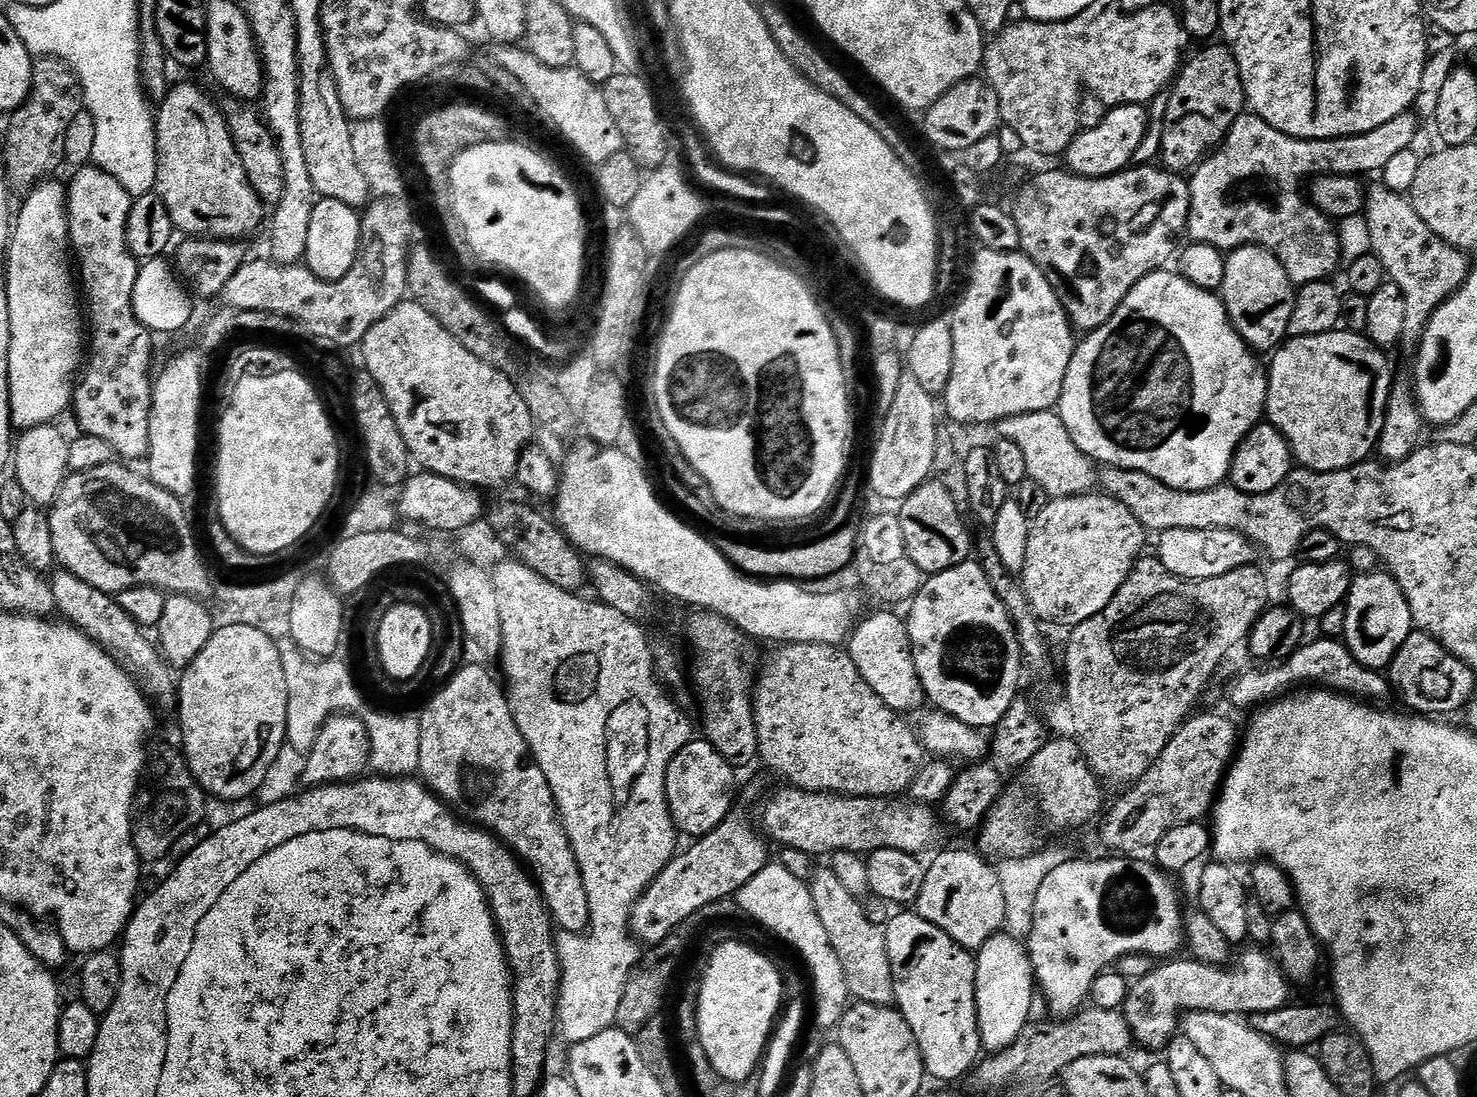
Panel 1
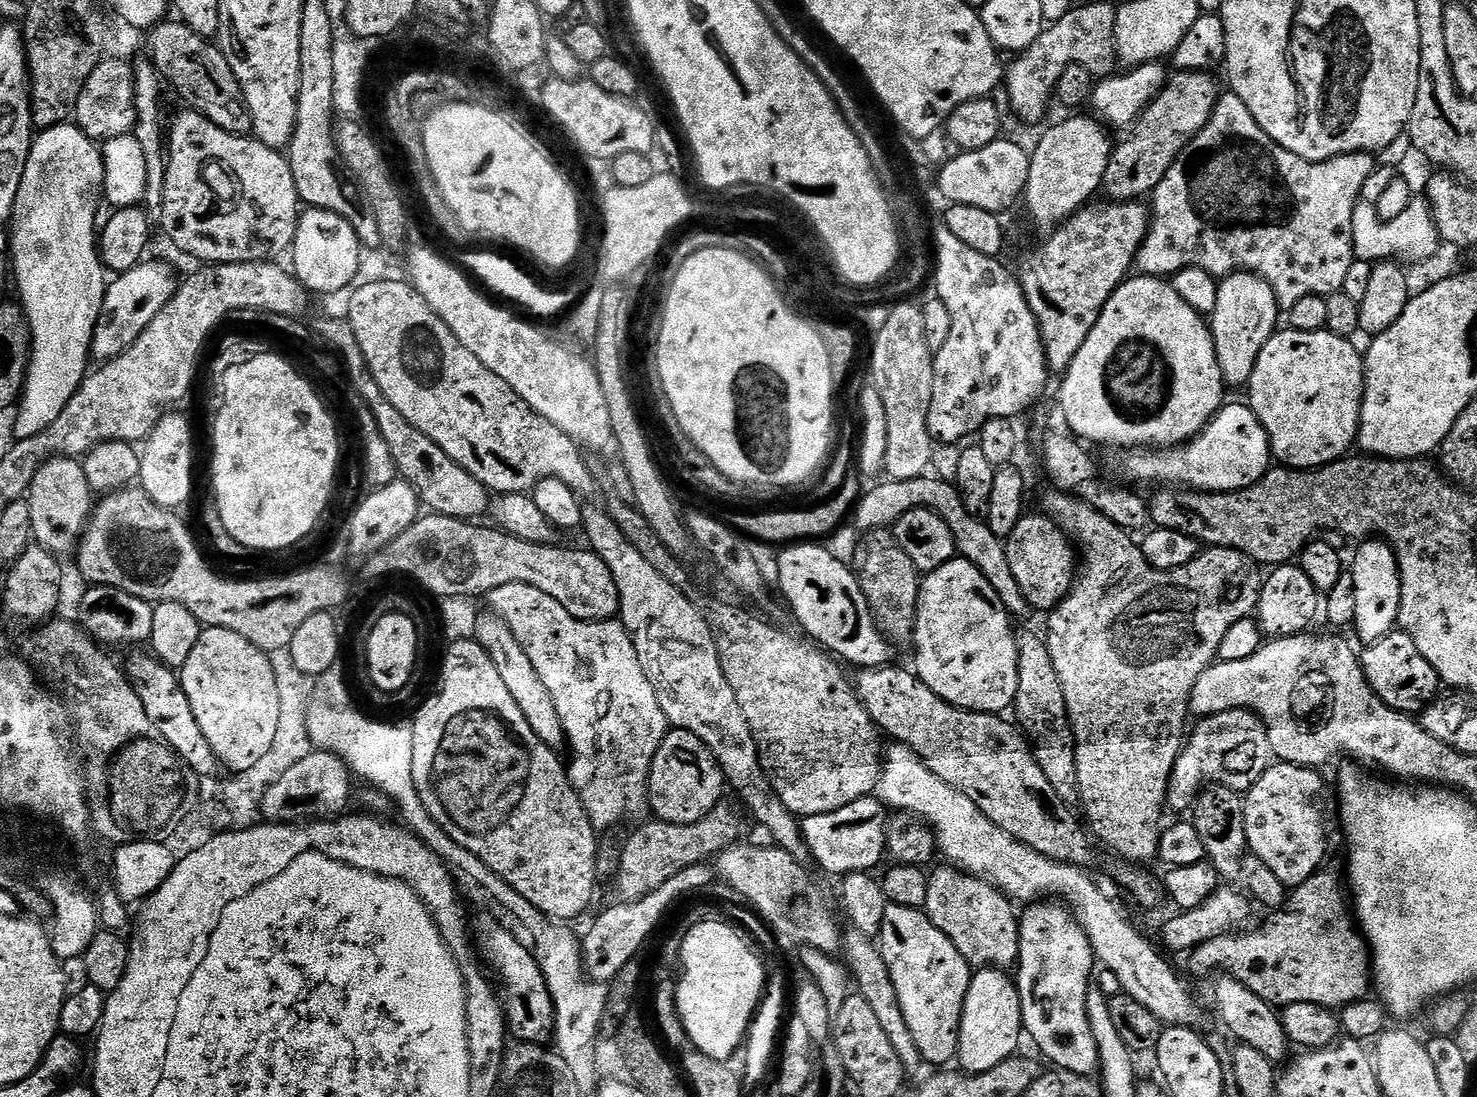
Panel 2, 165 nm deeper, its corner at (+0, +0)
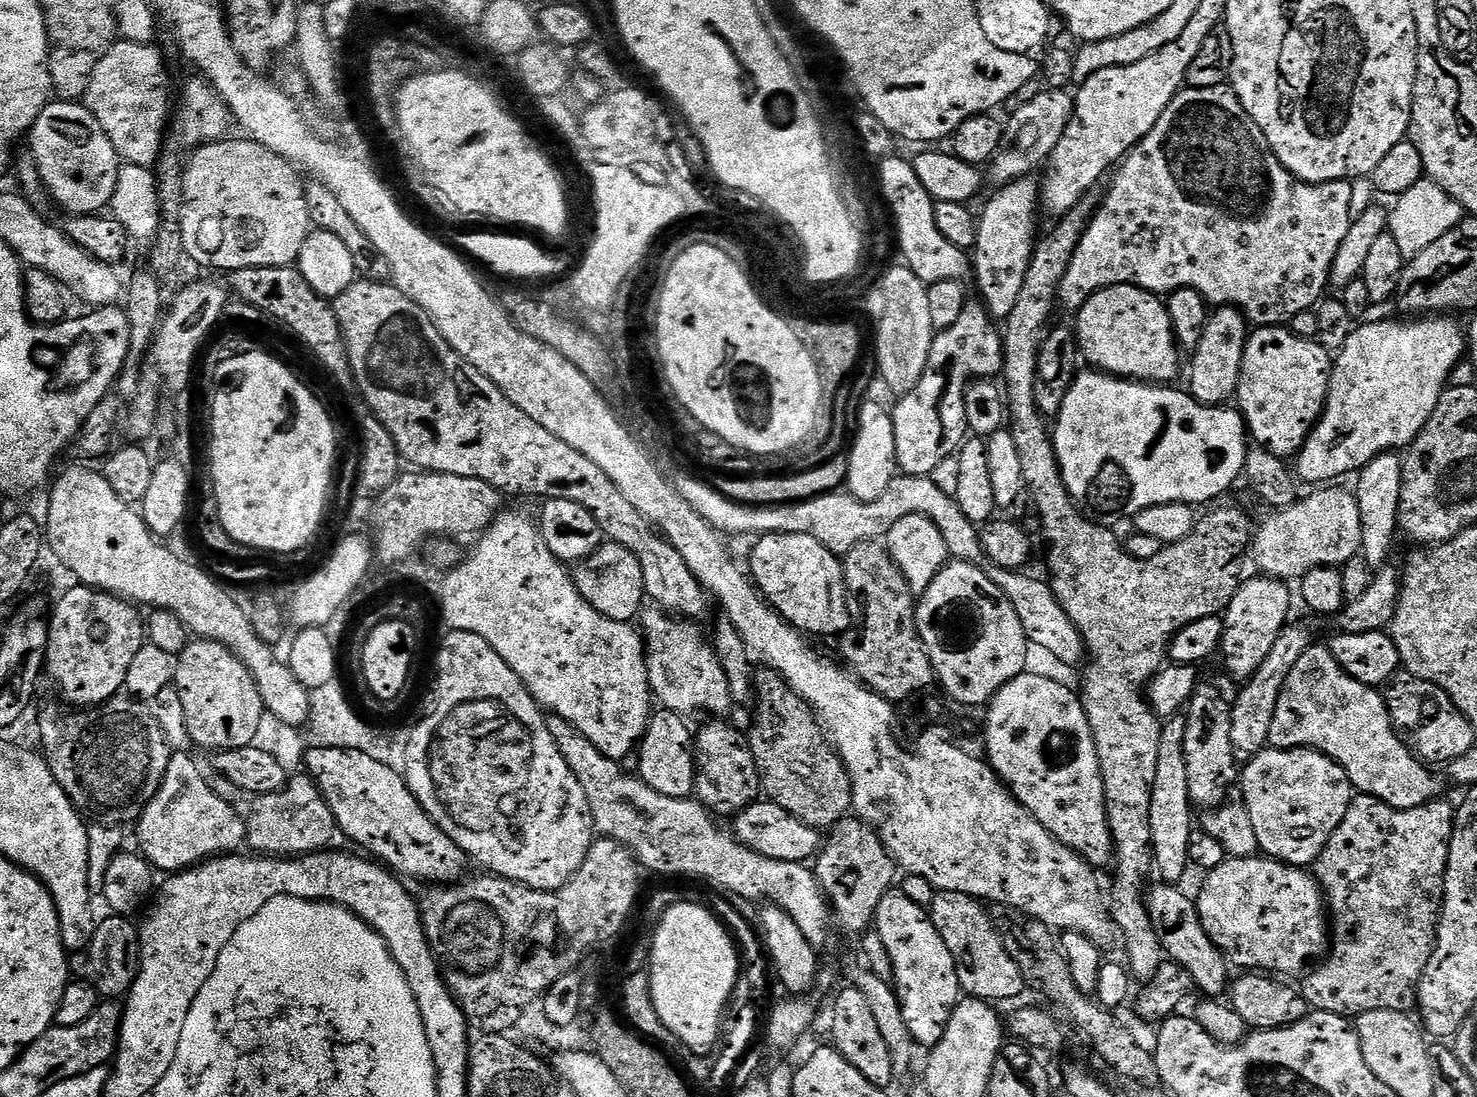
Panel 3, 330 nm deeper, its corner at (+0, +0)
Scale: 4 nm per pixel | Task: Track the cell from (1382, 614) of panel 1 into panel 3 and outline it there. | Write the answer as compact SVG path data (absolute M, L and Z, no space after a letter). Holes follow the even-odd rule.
M1396 454L1376 456L1365 468L1360 469L1354 495L1356 505L1362 514L1362 542L1360 550L1366 562L1374 570L1380 570L1389 563L1388 555L1396 544L1400 526L1400 495L1404 465Z

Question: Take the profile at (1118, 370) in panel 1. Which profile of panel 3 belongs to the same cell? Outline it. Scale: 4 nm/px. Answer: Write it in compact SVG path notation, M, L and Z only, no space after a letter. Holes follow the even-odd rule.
M1119 284L1104 288L1088 299L1075 317L1074 331L1078 337L1080 350L1085 361L1093 369L1118 376L1126 380L1147 382L1157 386L1168 386L1180 372L1178 341L1172 332L1167 303L1157 293L1147 292L1133 284Z

